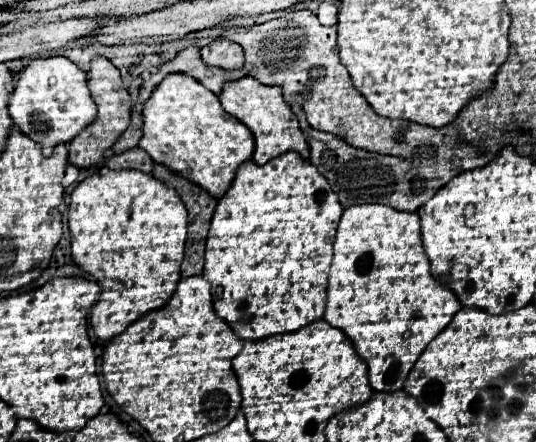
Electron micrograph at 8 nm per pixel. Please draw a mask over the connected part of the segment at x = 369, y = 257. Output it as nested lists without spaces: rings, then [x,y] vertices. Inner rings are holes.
[[[382,204],[344,210],[334,242],[324,320],[350,338],[368,366],[372,390],[386,394],[402,390],[418,356],[460,308],[450,288],[430,274],[416,212],[398,212]]]

